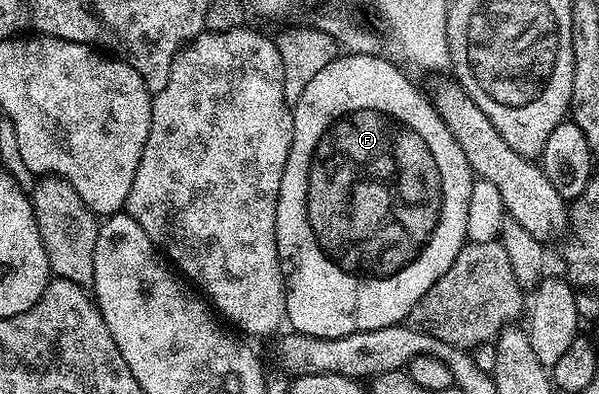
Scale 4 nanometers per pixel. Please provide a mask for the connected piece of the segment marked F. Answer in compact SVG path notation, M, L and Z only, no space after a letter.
M344 54L337 56L307 83L306 90L292 108L292 117L294 138L290 146L290 158L286 158L286 170L282 174L276 207L276 253L280 259L280 269L284 272L287 323L292 323L291 327L303 336L338 338L407 321L422 294L426 294L426 290L442 274L446 274L446 270L450 270L454 258L458 258L468 240L466 210L474 173L466 162L466 154L462 154L462 146L458 146L450 134L435 103L431 99L426 100L418 92L412 92L411 86L404 84L403 78L396 76L394 69L388 68L380 54L368 54L363 58L349 58Z

